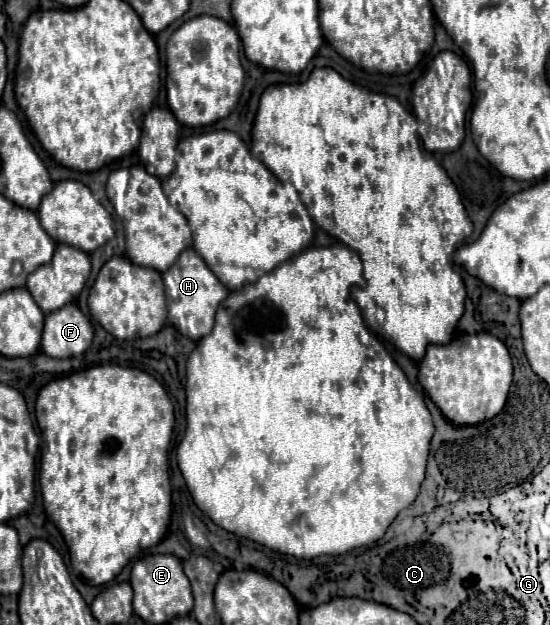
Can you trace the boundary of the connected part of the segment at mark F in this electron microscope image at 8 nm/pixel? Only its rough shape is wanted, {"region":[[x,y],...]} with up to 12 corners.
{"region":[[75,303],[45,315],[41,351],[65,359],[93,341]]}

